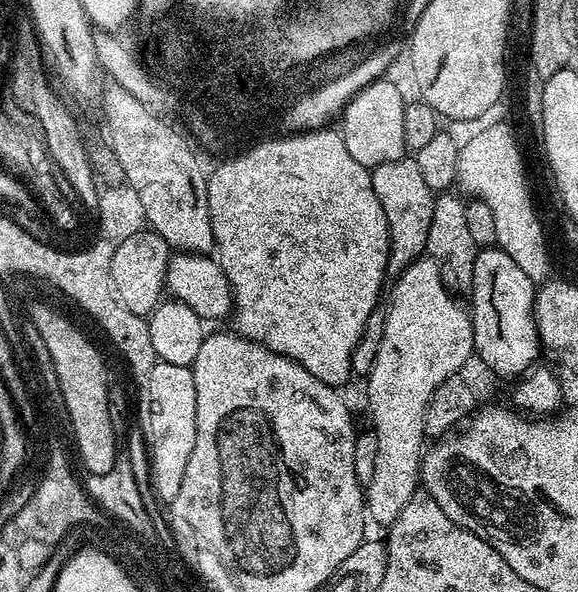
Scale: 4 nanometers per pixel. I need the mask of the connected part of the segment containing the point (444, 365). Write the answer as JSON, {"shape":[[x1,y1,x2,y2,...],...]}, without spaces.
{"shape":[[429,258,414,260,397,273,398,281,390,292,390,305,384,308,386,321,380,338,380,350,376,350,376,362,365,377,366,400,370,403,370,420,374,423,374,469,370,472,370,484,364,488,364,508,369,519,382,526,396,522,400,510,420,488,420,469,424,455,424,410,440,382,449,376,457,376,469,362,474,350,474,322,467,305,446,287,438,261]]}

